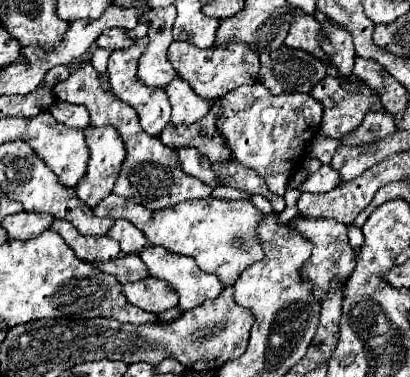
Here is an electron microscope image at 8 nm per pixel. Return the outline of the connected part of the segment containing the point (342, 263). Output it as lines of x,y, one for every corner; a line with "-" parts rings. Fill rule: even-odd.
302,216
292,218
290,226
294,226
298,232
302,232
314,244
312,258
304,264
302,272
314,284
314,296
318,300
322,300
322,292
326,292
326,288
330,286
330,280
334,276
342,276
346,280
352,274
354,266
356,266
356,258
352,254
352,246
348,244
346,226
344,224
334,224
334,220
306,220

